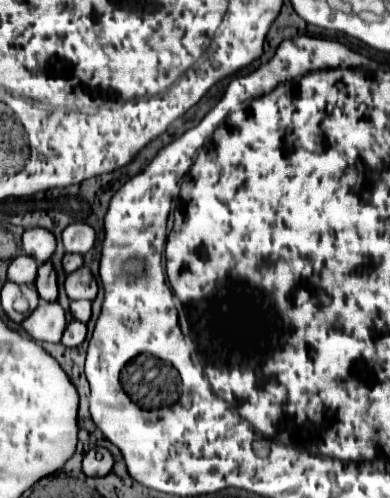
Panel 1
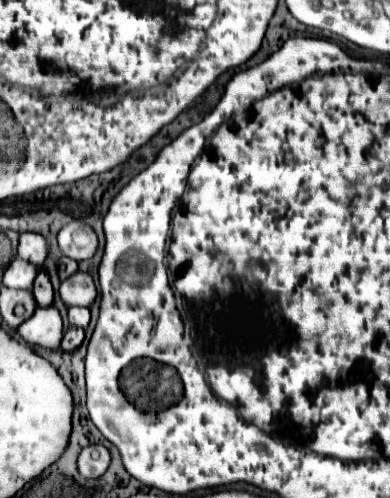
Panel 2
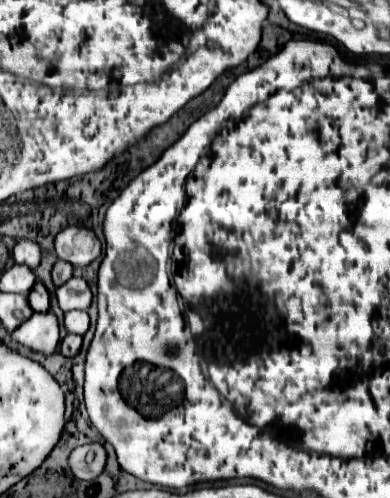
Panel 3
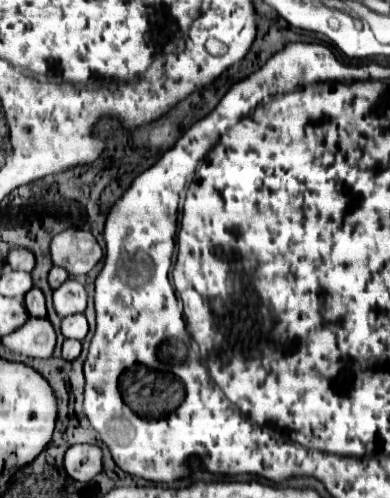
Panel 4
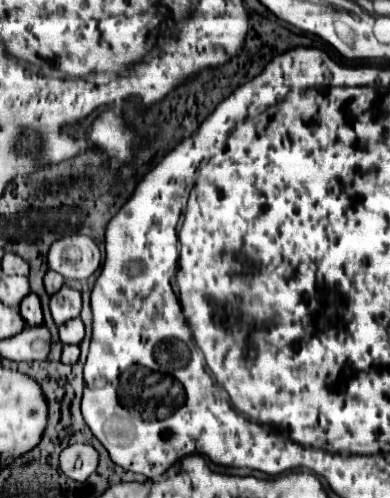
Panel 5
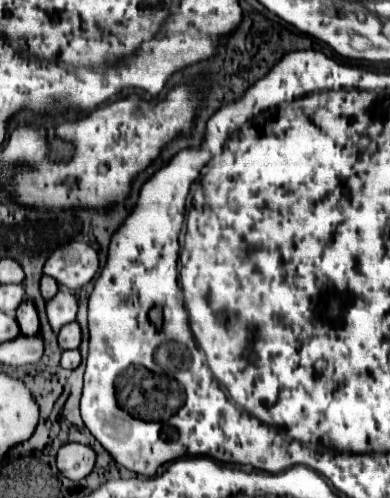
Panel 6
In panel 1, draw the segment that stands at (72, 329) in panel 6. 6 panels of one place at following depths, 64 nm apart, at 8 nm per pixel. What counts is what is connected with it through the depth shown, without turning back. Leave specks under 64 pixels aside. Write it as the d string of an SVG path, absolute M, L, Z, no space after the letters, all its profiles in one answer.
M72 300L70 312L72 312L72 316L76 320L88 322L90 320L90 312L92 312L92 302L90 300Z

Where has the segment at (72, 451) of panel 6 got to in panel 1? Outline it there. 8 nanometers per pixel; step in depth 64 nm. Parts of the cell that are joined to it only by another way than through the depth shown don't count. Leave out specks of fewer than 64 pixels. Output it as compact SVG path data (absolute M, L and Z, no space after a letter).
M102 446L86 452L84 462L82 462L82 470L86 476L106 476L106 474L110 474L112 466L114 466L112 454Z

